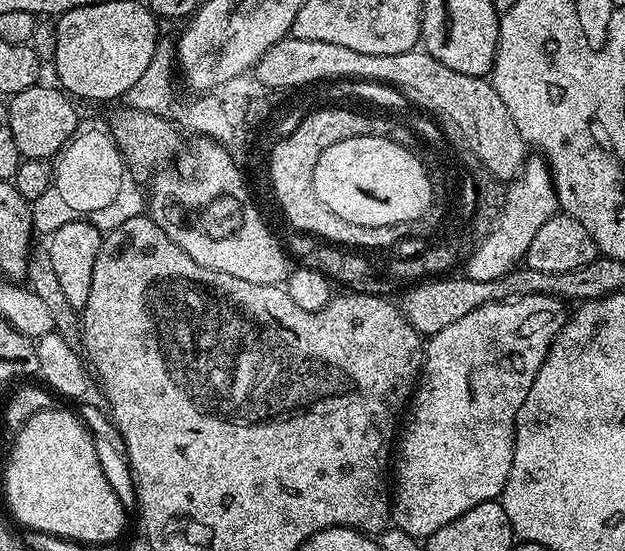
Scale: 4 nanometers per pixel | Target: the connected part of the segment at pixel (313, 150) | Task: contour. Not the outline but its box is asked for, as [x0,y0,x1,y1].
[273,112,404,245]

